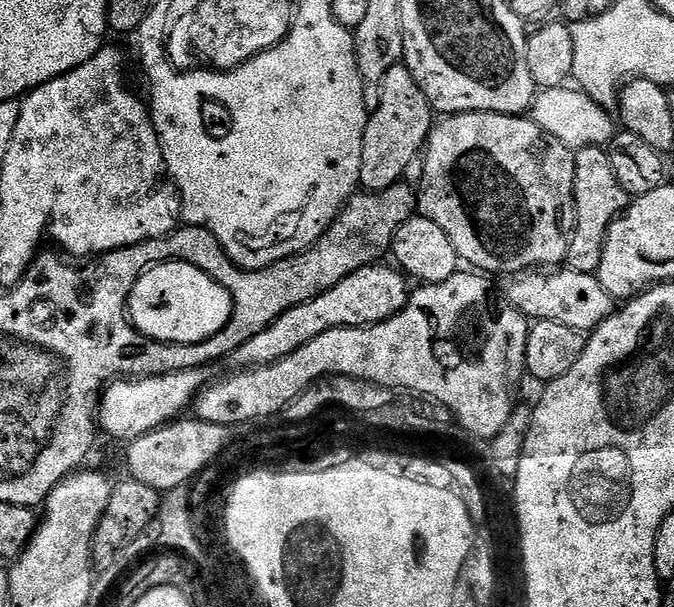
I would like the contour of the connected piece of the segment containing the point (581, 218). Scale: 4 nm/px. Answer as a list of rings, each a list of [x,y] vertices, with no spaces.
[[[603,147],[578,148],[574,155],[573,204],[576,207],[576,221],[568,238],[566,264],[575,272],[595,273],[600,265],[608,227],[628,207],[630,197],[626,190],[622,190],[614,175],[614,166],[610,166],[610,158]]]

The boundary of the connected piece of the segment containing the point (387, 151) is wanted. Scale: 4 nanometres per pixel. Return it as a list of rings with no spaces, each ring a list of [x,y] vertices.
[[[402,62],[386,70],[386,78],[380,83],[380,97],[376,107],[371,109],[364,131],[360,188],[366,192],[381,192],[401,183],[405,167],[423,153],[433,127],[432,107],[426,102],[426,94],[422,94],[422,86],[414,82],[414,74],[410,74]]]

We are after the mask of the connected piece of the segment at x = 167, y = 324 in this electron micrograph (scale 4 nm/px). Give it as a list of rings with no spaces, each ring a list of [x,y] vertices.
[[[168,261],[145,269],[128,299],[129,319],[152,340],[193,344],[222,330],[232,313],[232,296],[220,283],[190,263]]]

